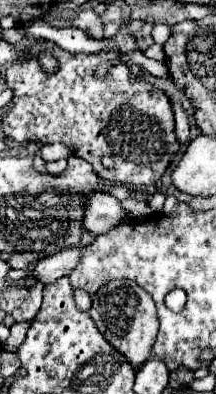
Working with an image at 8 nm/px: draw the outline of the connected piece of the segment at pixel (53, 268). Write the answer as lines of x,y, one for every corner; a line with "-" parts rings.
69,247
51,257
45,257
35,265
33,275
39,277
41,283
45,283
45,285
53,283
53,281
61,279
63,275
69,275
77,267
81,253
83,253
83,247

